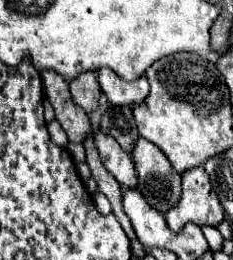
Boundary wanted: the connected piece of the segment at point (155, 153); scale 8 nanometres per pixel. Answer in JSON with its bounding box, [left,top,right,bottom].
[133,139,181,213]

